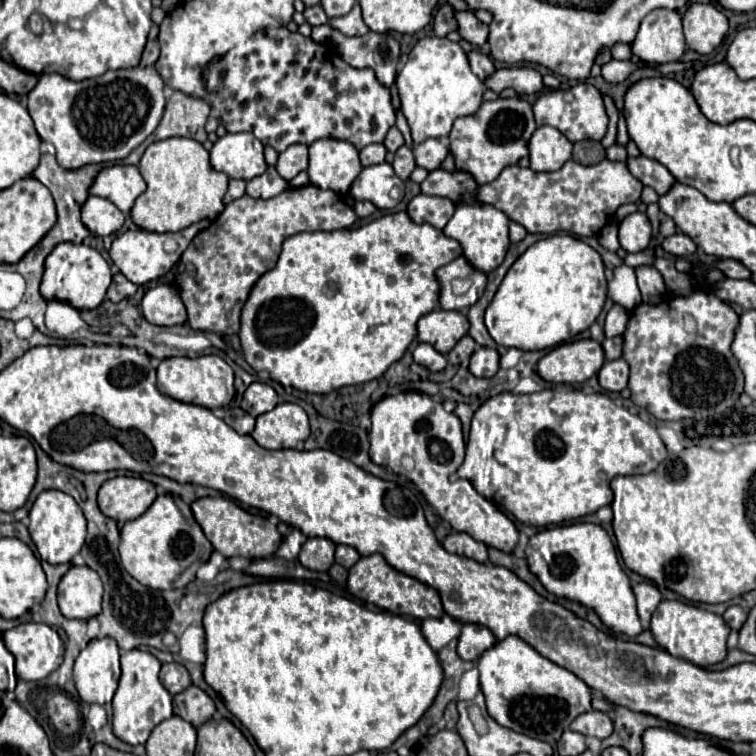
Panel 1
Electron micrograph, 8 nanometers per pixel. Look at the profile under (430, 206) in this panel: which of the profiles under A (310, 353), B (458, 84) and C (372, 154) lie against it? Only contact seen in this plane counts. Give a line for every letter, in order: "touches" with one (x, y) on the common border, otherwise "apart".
A: touches (421, 223)
B: apart
C: apart

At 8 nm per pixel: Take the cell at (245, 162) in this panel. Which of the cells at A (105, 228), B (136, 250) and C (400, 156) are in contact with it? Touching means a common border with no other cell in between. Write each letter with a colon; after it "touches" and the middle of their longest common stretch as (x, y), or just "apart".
A: apart
B: apart
C: apart

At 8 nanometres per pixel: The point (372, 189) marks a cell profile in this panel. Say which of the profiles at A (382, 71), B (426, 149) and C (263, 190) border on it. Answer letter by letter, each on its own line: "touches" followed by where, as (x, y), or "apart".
A: apart
B: apart
C: apart

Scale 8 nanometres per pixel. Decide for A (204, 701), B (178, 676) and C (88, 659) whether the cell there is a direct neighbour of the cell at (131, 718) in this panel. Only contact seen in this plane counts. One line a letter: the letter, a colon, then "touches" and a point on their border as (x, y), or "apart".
A: touches (172, 705)
B: touches (162, 682)
C: touches (118, 680)

